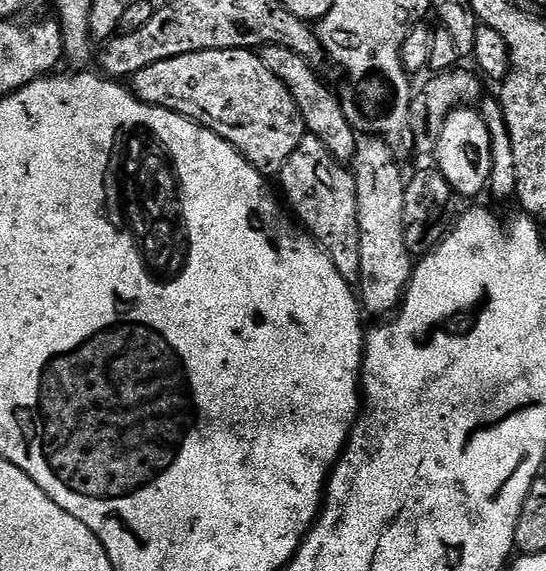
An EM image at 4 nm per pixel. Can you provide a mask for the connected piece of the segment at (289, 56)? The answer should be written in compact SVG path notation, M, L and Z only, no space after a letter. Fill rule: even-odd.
M279 45L260 48L259 61L267 69L267 73L275 73L275 77L279 77L279 81L283 81L283 85L291 93L291 97L295 101L295 105L305 122L306 132L314 135L316 139L321 139L323 145L340 163L352 164L357 158L357 148L359 146L358 132L354 131L347 121L338 92L334 88L332 91L317 76L320 75L318 68L312 67L307 60L299 57L299 53Z

